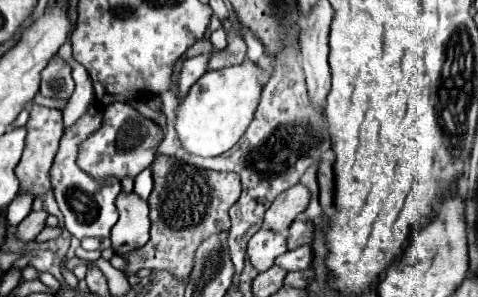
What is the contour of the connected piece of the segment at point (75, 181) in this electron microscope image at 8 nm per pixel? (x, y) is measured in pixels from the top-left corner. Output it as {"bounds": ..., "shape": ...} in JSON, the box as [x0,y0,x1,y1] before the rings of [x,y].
{"bounds":[50,103,120,237],"shape":[[[92,103],[88,113],[72,125],[66,135],[60,141],[60,149],[56,155],[56,161],[52,165],[50,181],[54,189],[56,203],[64,215],[64,225],[66,229],[76,237],[110,237],[110,231],[114,223],[118,221],[118,209],[116,209],[116,197],[120,195],[120,181],[92,181],[78,165],[76,165],[76,155],[78,155],[78,143],[84,141],[90,133],[94,133],[102,125],[102,109],[98,103]]]}

